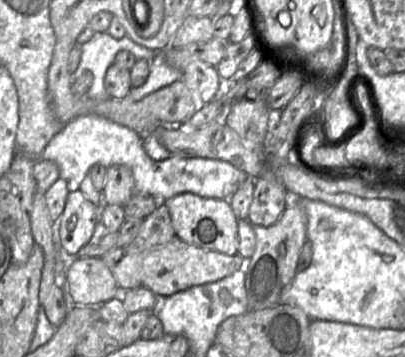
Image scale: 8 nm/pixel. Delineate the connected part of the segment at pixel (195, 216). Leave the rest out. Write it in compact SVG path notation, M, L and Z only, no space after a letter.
M185 192L164 201L175 235L189 245L226 255L238 253L238 219L228 199L204 198Z

